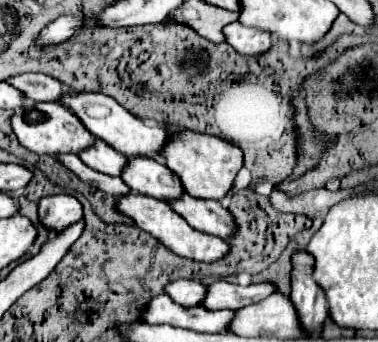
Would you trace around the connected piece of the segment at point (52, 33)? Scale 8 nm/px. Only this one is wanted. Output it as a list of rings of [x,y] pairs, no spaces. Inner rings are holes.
[[[60,16],[54,22],[50,22],[38,36],[38,44],[46,46],[46,44],[58,44],[68,40],[80,26],[84,24],[82,18],[76,16]]]

